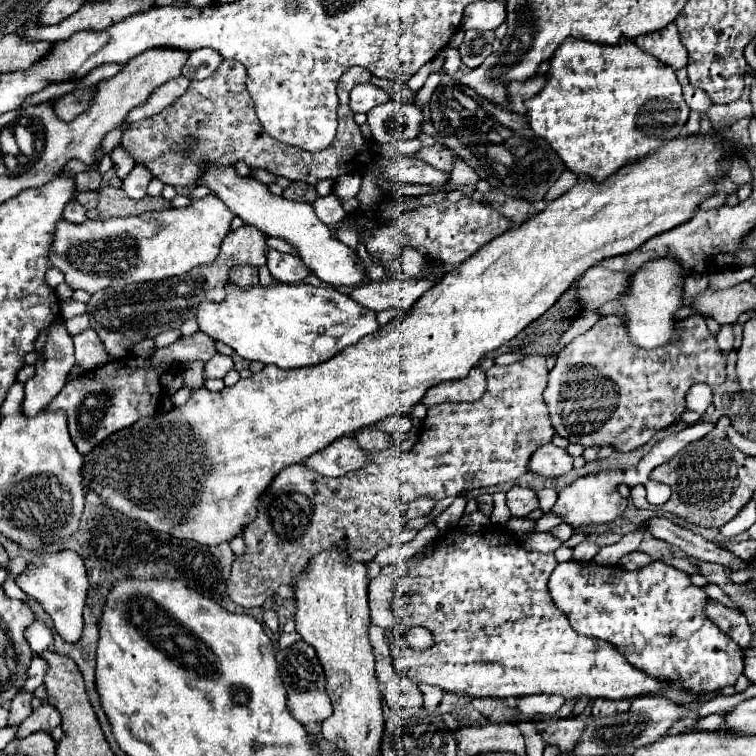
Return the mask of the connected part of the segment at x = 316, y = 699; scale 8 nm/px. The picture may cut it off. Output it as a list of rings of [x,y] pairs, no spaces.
[[[300,640],[286,650],[278,650],[276,662],[278,662],[278,672],[280,672],[280,678],[282,678],[282,684],[286,686],[288,708],[294,714],[294,718],[302,726],[322,724],[332,714],[332,704],[330,704],[330,698],[324,690],[324,670],[318,662],[316,650],[310,644]]]

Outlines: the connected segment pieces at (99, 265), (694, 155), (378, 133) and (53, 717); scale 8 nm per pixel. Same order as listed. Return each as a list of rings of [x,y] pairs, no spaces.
[[[208,194],[200,200],[192,200],[190,206],[184,208],[146,212],[132,218],[110,218],[104,222],[86,220],[82,224],[60,220],[54,230],[54,240],[50,246],[50,262],[64,274],[66,284],[70,288],[82,288],[90,294],[104,290],[108,286],[128,286],[132,282],[166,280],[172,276],[182,276],[196,266],[212,264],[214,258],[218,256],[220,242],[230,232],[232,218],[234,214],[228,210],[228,206],[214,194]]]
[[[698,136],[698,138],[676,138],[666,142],[658,152],[642,158],[640,162],[632,162],[628,166],[624,166],[622,170],[618,170],[614,176],[610,176],[608,180],[604,180],[602,184],[598,182],[578,182],[574,188],[570,188],[568,192],[564,192],[560,198],[552,200],[542,212],[538,212],[536,216],[532,216],[530,220],[526,220],[522,226],[512,226],[506,234],[502,234],[502,238],[496,238],[494,242],[490,242],[490,246],[484,246],[482,250],[478,250],[478,254],[474,254],[474,258],[462,262],[462,266],[452,268],[450,272],[446,272],[444,278],[438,280],[438,284],[426,292],[418,304],[412,306],[412,310],[402,312],[400,316],[396,316],[390,324],[380,326],[376,330],[376,334],[370,334],[366,338],[362,338],[356,346],[348,346],[342,354],[338,354],[336,358],[318,364],[318,366],[310,366],[310,368],[298,368],[298,370],[282,370],[278,366],[266,366],[262,372],[252,374],[246,380],[238,380],[234,386],[226,386],[220,392],[210,392],[206,388],[200,388],[196,392],[192,392],[190,400],[180,406],[174,408],[166,414],[158,414],[156,418],[142,418],[138,420],[134,426],[124,428],[120,432],[114,432],[110,438],[102,440],[98,446],[94,446],[94,450],[84,458],[84,466],[82,466],[82,478],[86,482],[86,486],[90,486],[92,492],[96,492],[112,510],[118,510],[120,514],[126,514],[130,518],[142,520],[146,522],[152,530],[156,532],[168,532],[174,538],[184,538],[184,540],[194,540],[206,546],[216,546],[220,542],[228,542],[232,536],[240,534],[242,528],[254,520],[256,516],[256,504],[258,504],[258,496],[268,488],[268,484],[272,482],[272,478],[284,470],[290,464],[298,464],[304,458],[312,456],[314,452],[326,448],[330,442],[334,442],[336,438],[356,432],[360,428],[372,426],[378,420],[384,420],[386,416],[392,414],[410,414],[412,408],[422,400],[422,396],[440,382],[446,380],[460,380],[464,376],[468,376],[468,372],[490,352],[500,348],[502,344],[506,344],[510,338],[514,338],[520,330],[524,330],[532,320],[536,320],[538,316],[542,316],[562,294],[564,290],[574,284],[590,266],[598,264],[604,258],[610,256],[618,256],[618,254],[626,254],[630,250],[636,250],[642,242],[646,242],[648,238],[662,234],[682,222],[686,222],[694,210],[698,208],[698,204],[708,196],[714,194],[714,180],[724,176],[724,170],[718,166],[718,160],[724,152],[730,152],[728,148],[724,148],[722,144],[718,144],[716,136]]]
[[[394,100],[374,106],[374,110],[368,112],[368,124],[378,144],[390,144],[390,142],[404,140],[400,134],[400,122],[408,126],[408,130],[418,130],[420,120],[422,120],[422,112],[414,104],[400,106]]]
[[[42,704],[40,708],[36,708],[22,724],[20,724],[20,730],[18,730],[18,738],[24,738],[28,734],[34,734],[34,732],[52,732],[52,728],[60,726],[60,714],[54,706],[50,704]]]

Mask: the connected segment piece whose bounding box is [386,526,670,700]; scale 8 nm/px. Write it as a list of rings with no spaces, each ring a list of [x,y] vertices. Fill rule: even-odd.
[[[490,526],[490,528],[482,528],[474,534],[466,534],[460,528],[448,528],[446,534],[442,538],[438,538],[440,542],[436,542],[434,546],[434,556],[428,560],[422,560],[416,568],[412,568],[410,572],[406,572],[404,576],[400,576],[400,580],[394,586],[394,600],[392,600],[392,610],[398,616],[398,624],[394,630],[386,630],[388,638],[390,638],[390,648],[392,648],[392,664],[394,670],[408,676],[414,682],[424,682],[424,684],[432,684],[438,686],[446,692],[454,692],[454,694],[468,694],[472,698],[522,698],[522,696],[530,696],[530,694],[560,694],[564,698],[578,698],[578,696],[588,696],[588,698],[610,698],[610,700],[622,700],[622,698],[636,698],[642,694],[650,694],[650,692],[658,692],[662,690],[666,684],[666,680],[660,678],[648,678],[646,672],[630,666],[630,662],[626,662],[626,658],[622,658],[622,654],[618,654],[618,650],[614,650],[614,646],[610,646],[608,642],[596,642],[596,638],[586,638],[578,632],[574,632],[568,624],[568,618],[564,612],[560,612],[554,602],[552,596],[548,592],[548,578],[552,574],[552,570],[556,568],[556,558],[554,554],[538,554],[538,552],[528,552],[520,546],[520,542],[516,542],[514,538],[510,538],[510,534],[506,532],[506,528],[502,526]],[[410,626],[424,626],[428,630],[434,632],[436,644],[434,648],[426,650],[426,652],[410,652],[406,640],[404,640],[404,632]]]

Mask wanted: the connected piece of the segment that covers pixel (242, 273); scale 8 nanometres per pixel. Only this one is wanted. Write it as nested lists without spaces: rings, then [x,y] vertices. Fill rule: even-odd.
[[[234,266],[234,270],[230,270],[230,280],[238,286],[252,286],[258,282],[258,270],[254,266]]]

